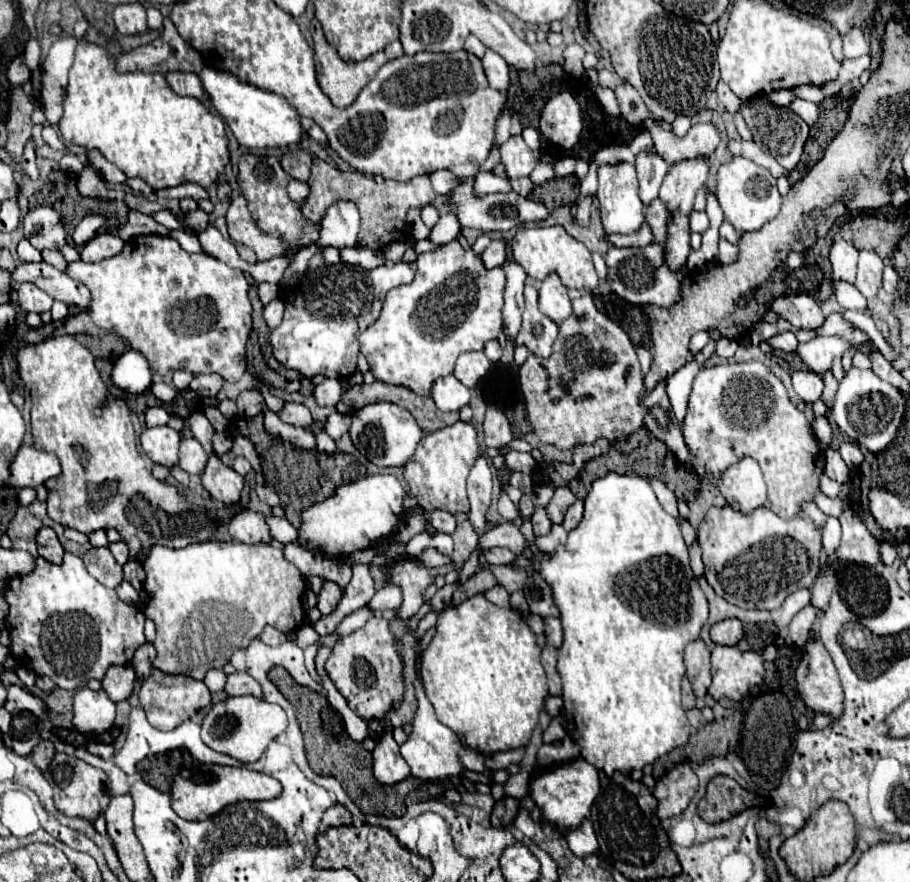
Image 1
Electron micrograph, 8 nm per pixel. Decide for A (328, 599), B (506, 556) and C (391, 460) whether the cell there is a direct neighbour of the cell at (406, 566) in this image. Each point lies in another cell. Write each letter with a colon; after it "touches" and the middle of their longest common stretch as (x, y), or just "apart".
A: apart
B: apart
C: apart

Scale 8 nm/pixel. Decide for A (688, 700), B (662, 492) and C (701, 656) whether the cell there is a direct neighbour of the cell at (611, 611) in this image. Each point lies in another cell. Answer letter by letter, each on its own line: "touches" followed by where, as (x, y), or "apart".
A: touches (680, 694)
B: touches (659, 501)
C: touches (684, 654)

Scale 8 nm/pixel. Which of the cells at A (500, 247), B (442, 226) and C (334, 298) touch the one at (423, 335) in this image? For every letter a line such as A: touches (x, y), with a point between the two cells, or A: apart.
A: touches (486, 266)
B: touches (448, 241)
C: touches (381, 309)

